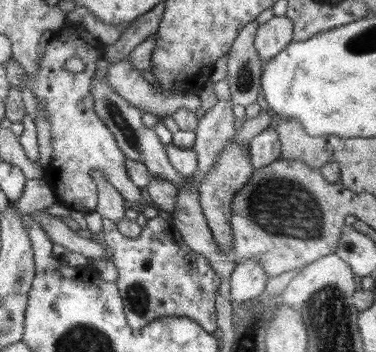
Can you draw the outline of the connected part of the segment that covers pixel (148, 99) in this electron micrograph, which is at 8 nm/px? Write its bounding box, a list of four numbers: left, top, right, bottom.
[108,59,201,116]

